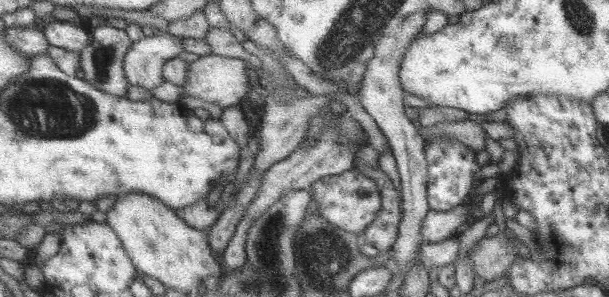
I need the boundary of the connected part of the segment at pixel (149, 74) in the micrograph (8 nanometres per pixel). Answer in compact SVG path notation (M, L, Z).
M166 31L133 42L124 60L128 83L148 90L162 85L165 62L185 51L181 38Z

